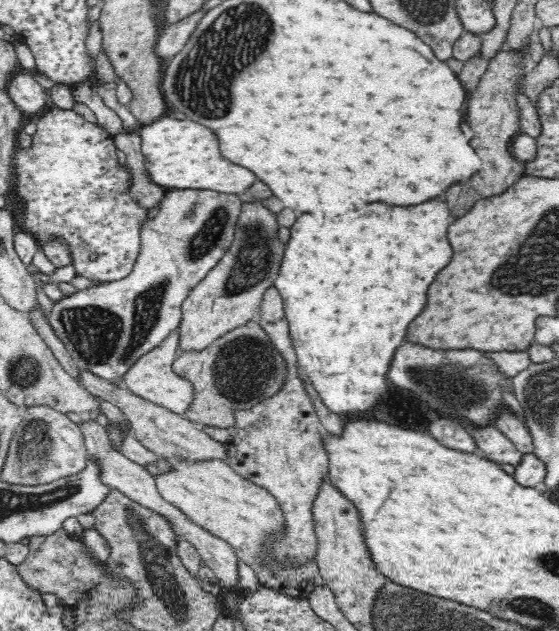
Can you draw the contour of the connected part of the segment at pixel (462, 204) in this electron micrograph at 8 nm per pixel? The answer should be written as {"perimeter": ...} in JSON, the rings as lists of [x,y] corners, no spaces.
{"perimeter":[[[504,47],[499,50],[488,61],[477,87],[467,95],[465,117],[467,117],[469,127],[473,129],[471,147],[479,156],[480,166],[469,179],[453,183],[444,192],[447,206],[453,217],[463,215],[467,211],[467,207],[472,206],[471,203],[487,199],[490,195],[499,195],[506,187],[511,187],[511,184],[524,175],[525,165],[512,154],[511,147],[515,140],[523,134],[517,95],[524,87],[525,57],[529,53],[531,53],[531,49],[528,47]]]}

